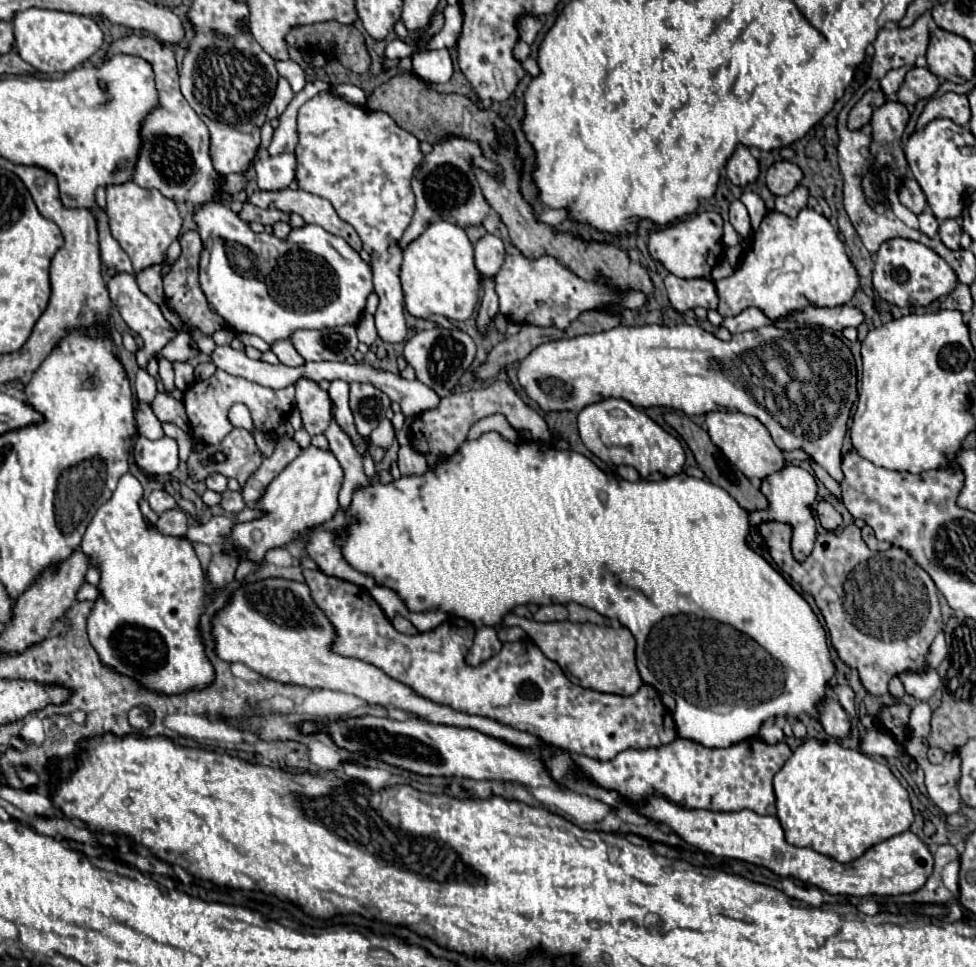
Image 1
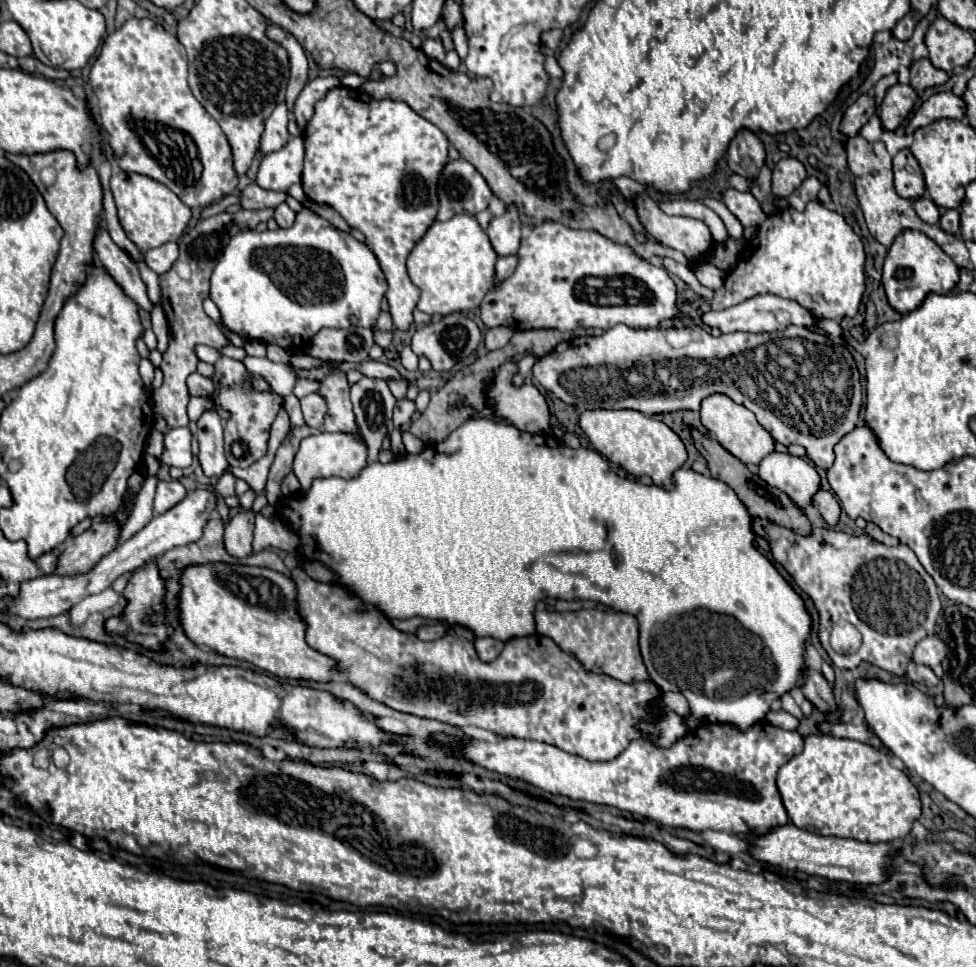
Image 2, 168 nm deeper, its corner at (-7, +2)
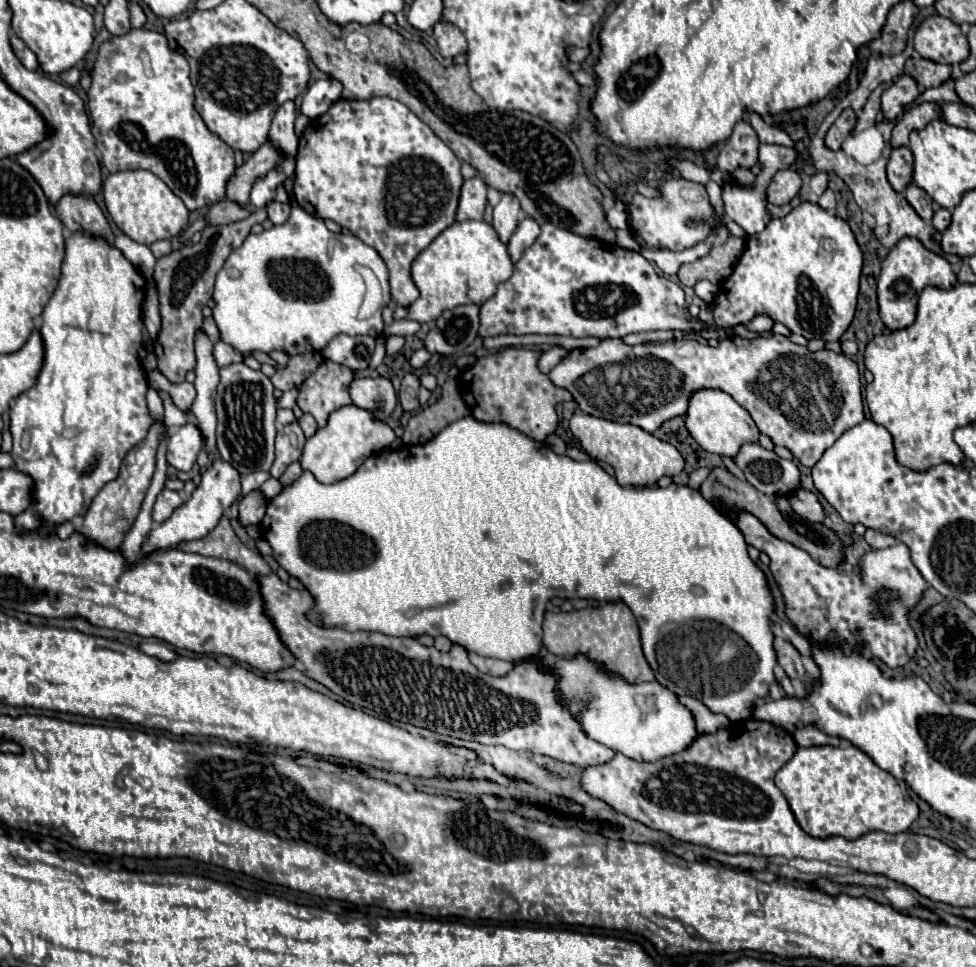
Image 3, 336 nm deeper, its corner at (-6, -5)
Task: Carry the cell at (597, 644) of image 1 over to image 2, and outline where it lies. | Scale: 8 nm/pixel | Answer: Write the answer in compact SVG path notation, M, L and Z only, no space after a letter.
M580 609L574 613L556 613L540 611L534 613L536 633L554 639L554 643L566 653L574 655L584 669L592 673L608 675L622 683L646 681L648 673L638 649L638 621L628 613L616 611L598 611L598 609Z

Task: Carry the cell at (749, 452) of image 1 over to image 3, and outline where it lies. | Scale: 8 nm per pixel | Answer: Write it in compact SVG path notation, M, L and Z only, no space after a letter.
M701 388L699 392L691 394L689 408L685 414L685 426L703 450L731 458L739 452L743 442L757 442L759 438L759 428L755 426L749 412L739 406L727 392L713 388Z

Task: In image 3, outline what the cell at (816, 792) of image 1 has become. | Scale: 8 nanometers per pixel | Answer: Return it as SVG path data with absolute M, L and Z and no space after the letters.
M855 746L797 748L793 758L775 774L775 784L787 798L799 826L815 838L843 836L855 840L873 830L899 834L919 816L907 784L879 768Z

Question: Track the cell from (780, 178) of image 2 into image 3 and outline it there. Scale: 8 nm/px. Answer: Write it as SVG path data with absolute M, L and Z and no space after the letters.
M793 168L779 170L767 188L767 200L775 206L783 206L789 204L791 198L799 194L799 190L801 190L799 172L795 172Z

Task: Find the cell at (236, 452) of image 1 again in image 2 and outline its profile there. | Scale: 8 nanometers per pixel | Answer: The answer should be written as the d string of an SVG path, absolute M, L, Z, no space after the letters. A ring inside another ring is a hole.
M220 357L216 361L216 375L214 375L214 399L232 413L232 417L226 421L228 429L228 437L226 437L226 445L228 445L228 463L230 467L250 467L252 463L256 463L260 457L264 457L266 453L266 445L268 445L268 431L270 425L278 413L278 407L282 407L282 399L276 393L258 393L252 389L252 385L248 383L250 373L244 369L244 365L240 361L228 359L228 357ZM232 445L240 445L242 447L242 455L236 457L232 453Z

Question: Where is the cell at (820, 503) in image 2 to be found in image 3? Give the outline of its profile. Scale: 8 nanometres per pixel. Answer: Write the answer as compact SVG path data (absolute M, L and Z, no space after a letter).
M797 488L793 492L793 496L789 496L789 502L791 502L793 512L799 514L801 518L805 518L809 522L823 522L823 508L813 492Z

